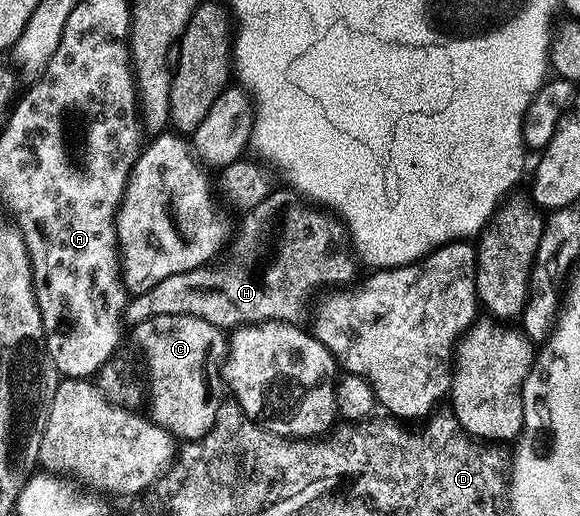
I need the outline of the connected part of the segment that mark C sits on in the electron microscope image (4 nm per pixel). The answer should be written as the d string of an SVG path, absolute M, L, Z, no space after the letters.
M162 314L158 318L146 318L146 322L138 322L131 329L131 343L138 349L142 357L143 367L148 367L146 378L146 410L147 415L162 430L166 430L180 442L201 440L214 426L220 410L221 401L216 400L216 387L222 384L222 348L225 343L225 329L214 326L202 318L183 316L182 314Z

